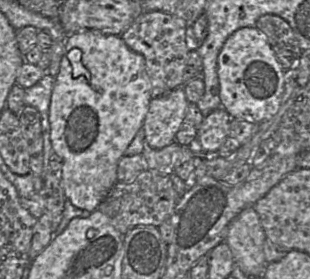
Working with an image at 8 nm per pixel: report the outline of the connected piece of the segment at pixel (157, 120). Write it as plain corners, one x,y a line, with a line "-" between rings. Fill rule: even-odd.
183,87
151,98
143,122
145,143
153,149
162,149
175,142
175,135
185,121
188,105

